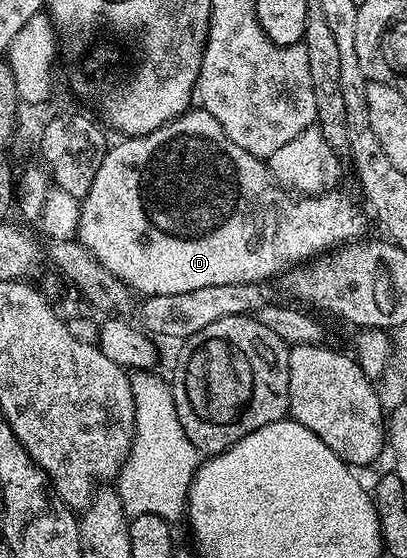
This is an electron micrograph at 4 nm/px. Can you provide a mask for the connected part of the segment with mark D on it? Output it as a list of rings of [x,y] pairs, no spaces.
[[[190,108],[182,117],[176,117],[163,127],[151,131],[142,137],[125,137],[117,146],[106,148],[105,158],[99,167],[99,175],[95,175],[95,183],[91,183],[91,191],[80,202],[81,221],[77,225],[76,240],[85,246],[87,251],[98,260],[114,277],[120,279],[134,294],[143,293],[146,298],[153,296],[178,295],[184,292],[198,290],[199,287],[222,286],[224,284],[255,284],[257,282],[272,282],[272,277],[284,274],[290,267],[296,267],[306,261],[311,261],[322,253],[337,248],[339,245],[364,238],[365,217],[353,206],[349,197],[344,197],[341,191],[319,193],[315,197],[294,195],[281,188],[279,182],[269,174],[269,166],[264,160],[231,143],[227,139],[227,131],[219,127],[206,109]]]

